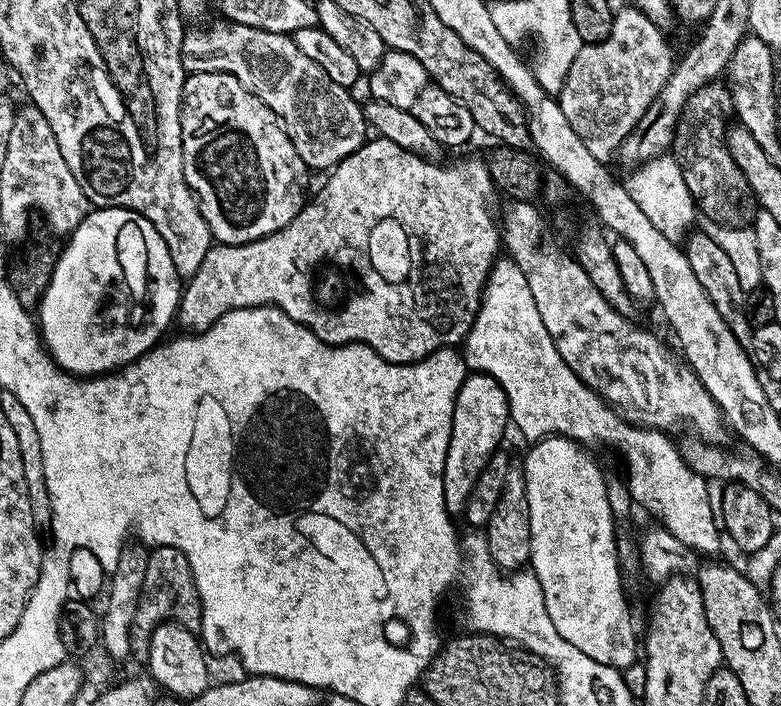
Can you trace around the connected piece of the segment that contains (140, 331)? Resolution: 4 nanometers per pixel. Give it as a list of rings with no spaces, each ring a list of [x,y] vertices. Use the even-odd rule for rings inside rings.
[[[96,208],[89,211],[88,217],[74,229],[67,237],[68,245],[64,248],[64,253],[60,257],[55,257],[54,263],[50,268],[48,284],[44,288],[44,294],[38,301],[40,308],[40,320],[38,316],[38,332],[42,337],[42,343],[51,356],[52,361],[63,368],[65,372],[71,372],[73,376],[87,378],[89,376],[103,376],[111,374],[119,369],[126,367],[127,364],[133,364],[135,360],[140,359],[145,352],[156,347],[160,336],[168,328],[168,323],[173,323],[180,306],[180,293],[182,291],[182,278],[174,270],[174,262],[170,262],[170,250],[166,242],[162,242],[162,234],[150,221],[142,214],[134,210],[125,208]]]

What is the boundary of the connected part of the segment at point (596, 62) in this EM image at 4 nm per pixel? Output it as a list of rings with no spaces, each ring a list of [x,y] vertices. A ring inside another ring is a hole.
[[[624,6],[612,18],[612,29],[605,40],[581,43],[574,62],[570,65],[570,74],[558,93],[560,109],[566,114],[566,122],[574,126],[574,134],[582,138],[582,146],[594,154],[594,158],[608,162],[623,147],[631,132],[639,129],[642,118],[651,104],[656,103],[656,96],[666,86],[674,67],[672,48],[668,45],[668,36],[639,9]]]

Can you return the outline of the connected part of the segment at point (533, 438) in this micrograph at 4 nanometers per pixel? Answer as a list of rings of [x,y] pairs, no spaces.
[[[499,257],[492,265],[479,314],[476,315],[474,326],[463,342],[462,351],[469,371],[494,378],[503,388],[509,404],[509,419],[513,427],[516,426],[528,440],[527,443],[533,444],[552,435],[564,435],[586,448],[604,444],[628,449],[626,458],[631,478],[626,489],[631,501],[635,505],[642,504],[644,509],[660,518],[659,521],[665,530],[699,555],[712,558],[715,557],[712,555],[719,552],[722,530],[717,511],[716,514],[714,512],[707,479],[689,468],[679,445],[676,442],[674,444],[667,433],[659,429],[629,425],[607,401],[601,399],[596,391],[586,387],[576,372],[570,370],[570,366],[567,366],[544,326],[525,274],[511,257]]]

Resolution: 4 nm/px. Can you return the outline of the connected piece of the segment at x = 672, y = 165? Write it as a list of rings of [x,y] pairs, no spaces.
[[[665,154],[647,161],[631,172],[634,173],[624,182],[630,198],[641,207],[642,214],[646,215],[664,238],[675,244],[681,243],[692,230],[690,228],[694,220],[698,218],[696,200],[690,194],[681,165],[673,155]]]

